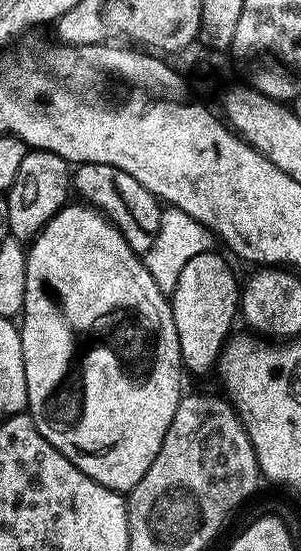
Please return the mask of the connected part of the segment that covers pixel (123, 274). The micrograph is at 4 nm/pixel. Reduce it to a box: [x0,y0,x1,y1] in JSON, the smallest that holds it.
[18,203,181,491]

